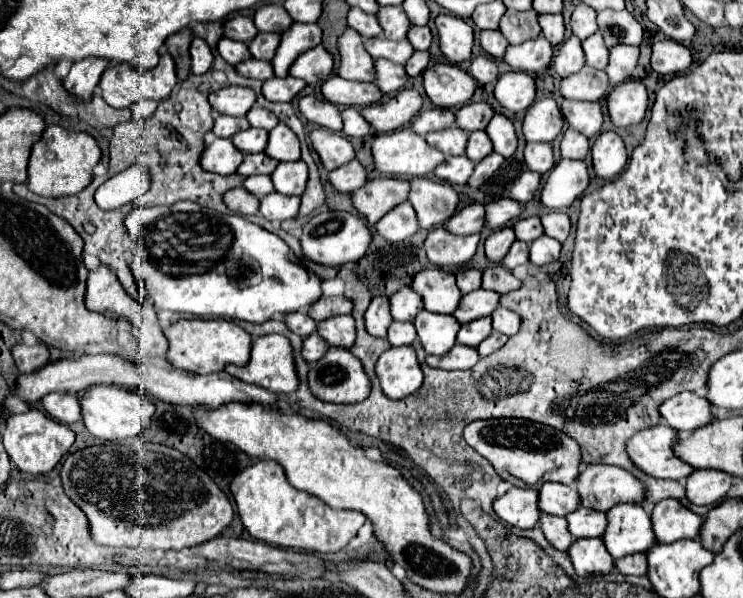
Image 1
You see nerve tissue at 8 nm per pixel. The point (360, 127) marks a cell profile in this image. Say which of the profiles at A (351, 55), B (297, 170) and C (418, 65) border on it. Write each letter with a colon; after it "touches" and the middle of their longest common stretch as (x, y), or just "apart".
A: apart
B: apart
C: apart

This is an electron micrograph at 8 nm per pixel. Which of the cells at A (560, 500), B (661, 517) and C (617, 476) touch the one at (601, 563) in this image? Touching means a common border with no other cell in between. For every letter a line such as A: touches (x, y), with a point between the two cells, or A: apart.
A: apart
B: apart
C: apart

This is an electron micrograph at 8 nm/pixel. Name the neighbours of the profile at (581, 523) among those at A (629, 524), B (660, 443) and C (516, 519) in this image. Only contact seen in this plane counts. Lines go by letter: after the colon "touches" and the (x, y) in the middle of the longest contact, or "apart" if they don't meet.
A: touches (607, 525)
B: apart
C: apart

